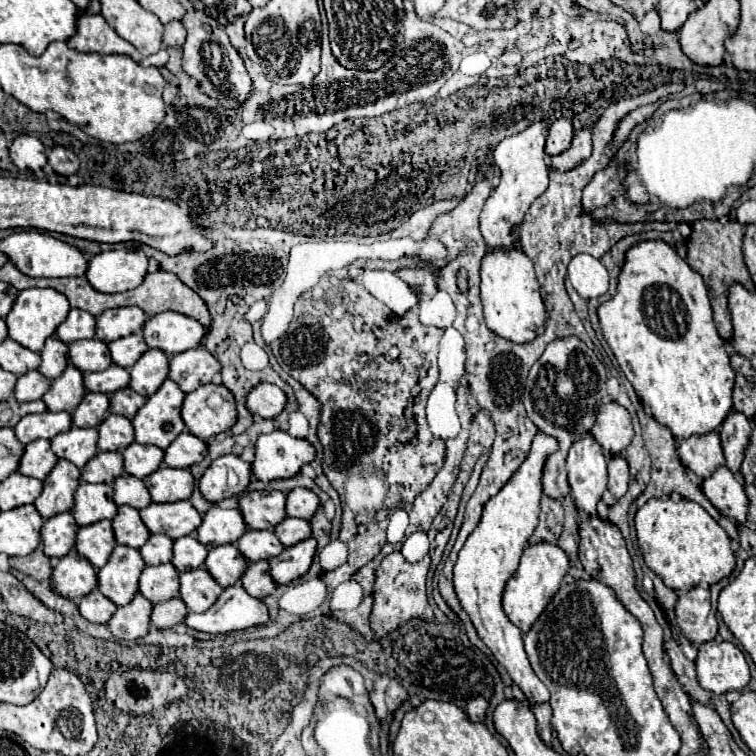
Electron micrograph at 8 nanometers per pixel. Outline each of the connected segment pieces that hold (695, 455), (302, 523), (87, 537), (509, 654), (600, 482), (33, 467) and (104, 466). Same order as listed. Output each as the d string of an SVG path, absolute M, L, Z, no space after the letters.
M707 433L707 435L693 435L685 441L677 443L679 459L687 469L691 469L699 479L711 477L715 469L725 465L723 461L723 449L719 441L719 433Z
M285 517L275 529L275 535L279 537L279 541L289 547L289 545L295 545L303 539L307 539L311 535L311 527L309 527L309 521L305 519L295 519L295 517Z
M97 521L95 525L87 525L87 527L77 529L75 549L95 569L101 569L107 563L115 545L117 543L113 537L111 521Z
M537 433L531 445L531 453L519 471L507 481L507 485L489 499L483 509L481 521L477 529L471 533L463 549L459 551L459 559L455 563L455 593L461 601L461 607L473 621L479 639L491 649L495 659L507 669L511 679L519 685L525 699L531 707L549 701L549 689L541 683L541 679L533 673L525 649L523 649L523 635L521 631L507 619L501 607L501 595L507 579L515 573L519 565L519 557L525 549L527 539L531 537L537 525L539 513L539 499L541 499L541 471L543 463L549 453L557 449L557 441L545 433Z
M587 435L577 441L567 455L571 497L581 517L597 517L597 503L607 487L607 461L601 447Z
M39 439L39 441L31 441L29 445L25 445L25 451L19 459L17 471L27 477L35 477L35 479L43 481L55 463L57 463L57 457L51 451L49 441Z
M97 453L83 469L81 481L87 483L113 483L123 471L121 453Z

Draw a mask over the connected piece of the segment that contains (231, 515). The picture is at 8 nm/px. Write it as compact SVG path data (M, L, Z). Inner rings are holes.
M213 505L203 515L203 521L197 527L195 535L203 545L215 547L223 543L235 543L245 531L247 531L247 525L237 509L221 509Z

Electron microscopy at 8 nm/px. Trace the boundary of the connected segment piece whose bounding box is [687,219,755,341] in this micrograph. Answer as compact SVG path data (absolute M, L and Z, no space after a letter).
M703 219L703 221L693 223L693 233L687 239L687 263L695 273L699 273L703 277L707 291L709 291L711 305L713 305L713 317L715 317L717 331L727 341L731 341L731 333L733 333L731 313L729 313L729 289L731 289L731 285L741 283L747 291L755 293L755 285L749 277L745 261L743 261L743 249L741 249L743 237L745 237L745 225L741 225L737 221Z

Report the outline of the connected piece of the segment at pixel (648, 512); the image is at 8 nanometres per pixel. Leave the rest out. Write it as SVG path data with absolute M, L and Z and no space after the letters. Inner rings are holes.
M649 499L635 515L635 529L647 567L675 591L689 591L699 583L713 585L729 577L735 569L729 535L701 505L689 499L681 499L679 503L671 499Z

